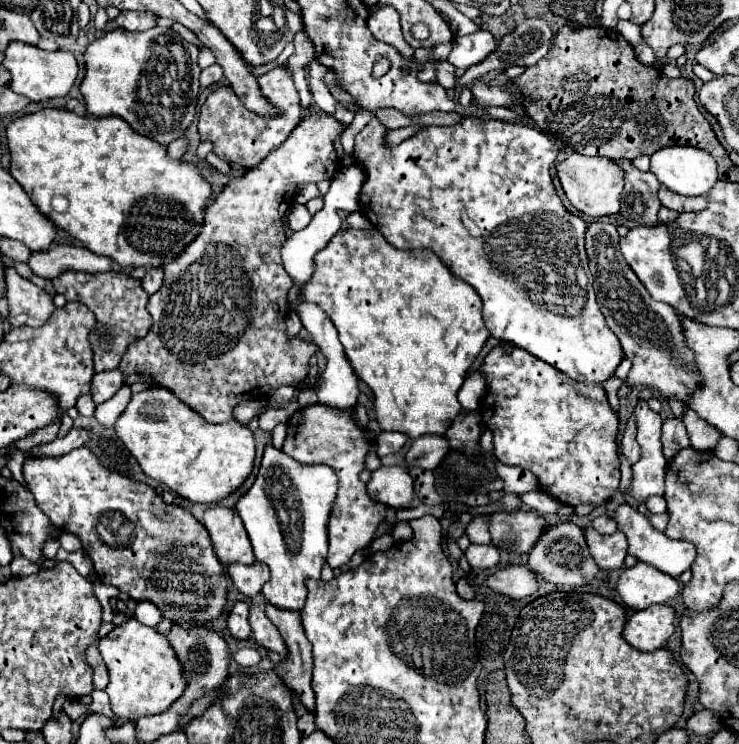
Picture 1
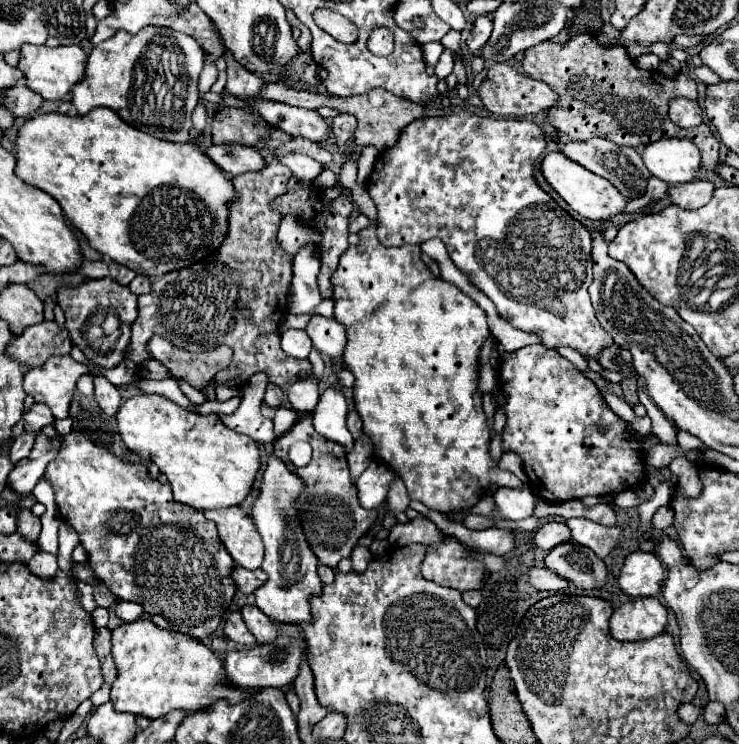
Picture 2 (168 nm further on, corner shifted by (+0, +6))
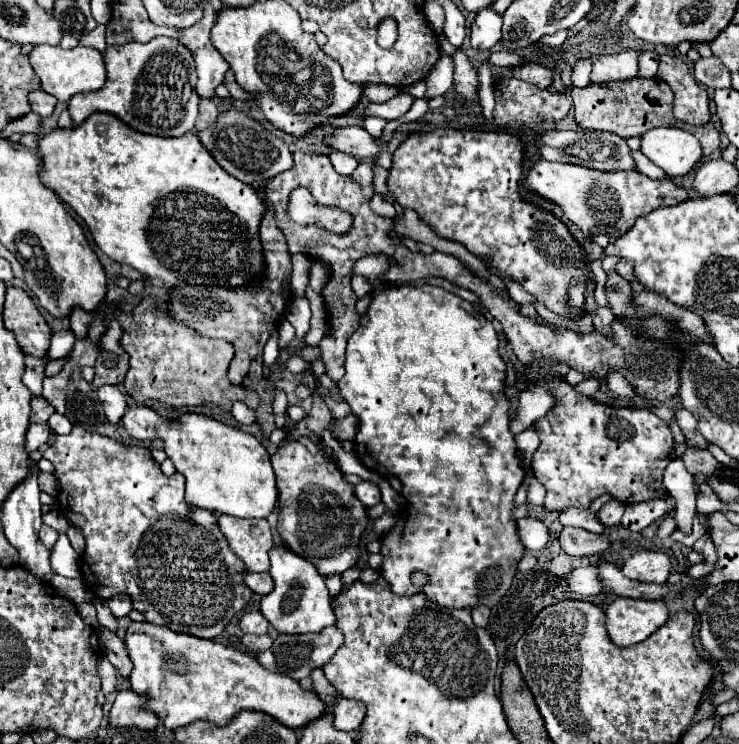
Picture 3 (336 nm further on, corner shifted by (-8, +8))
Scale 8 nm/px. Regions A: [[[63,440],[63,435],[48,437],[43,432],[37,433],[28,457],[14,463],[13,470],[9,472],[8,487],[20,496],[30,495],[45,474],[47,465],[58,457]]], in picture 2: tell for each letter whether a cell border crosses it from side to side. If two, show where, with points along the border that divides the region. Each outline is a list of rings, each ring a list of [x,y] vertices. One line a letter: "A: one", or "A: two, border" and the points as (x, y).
A: one

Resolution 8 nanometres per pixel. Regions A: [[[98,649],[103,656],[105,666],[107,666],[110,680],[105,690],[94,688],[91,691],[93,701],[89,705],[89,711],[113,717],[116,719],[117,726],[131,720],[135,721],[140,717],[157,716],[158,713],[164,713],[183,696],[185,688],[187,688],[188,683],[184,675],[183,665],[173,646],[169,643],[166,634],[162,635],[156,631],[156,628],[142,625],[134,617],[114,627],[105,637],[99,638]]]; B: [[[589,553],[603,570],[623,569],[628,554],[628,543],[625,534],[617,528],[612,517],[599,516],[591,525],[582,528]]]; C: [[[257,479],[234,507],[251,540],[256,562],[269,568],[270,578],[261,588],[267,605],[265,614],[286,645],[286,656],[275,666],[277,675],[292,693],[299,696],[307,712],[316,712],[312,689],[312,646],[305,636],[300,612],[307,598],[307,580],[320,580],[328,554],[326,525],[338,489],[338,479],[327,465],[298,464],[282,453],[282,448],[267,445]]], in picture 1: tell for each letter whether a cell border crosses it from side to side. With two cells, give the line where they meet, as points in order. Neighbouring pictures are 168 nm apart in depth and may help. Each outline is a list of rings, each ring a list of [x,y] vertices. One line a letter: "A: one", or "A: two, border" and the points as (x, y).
A: two, border (104, 690), (110, 702), (110, 709), (118, 717), (131, 719)
B: two, border (590, 525), (599, 533), (612, 533), (618, 529)
C: two, border (267, 604), (283, 608), (286, 611), (299, 612)

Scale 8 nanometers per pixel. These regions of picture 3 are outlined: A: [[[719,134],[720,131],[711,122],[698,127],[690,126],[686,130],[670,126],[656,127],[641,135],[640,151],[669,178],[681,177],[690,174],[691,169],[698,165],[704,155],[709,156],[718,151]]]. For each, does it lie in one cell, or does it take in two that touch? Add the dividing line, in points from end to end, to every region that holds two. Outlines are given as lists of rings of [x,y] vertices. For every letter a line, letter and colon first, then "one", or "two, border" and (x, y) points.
A: two, border (687, 128), (698, 140), (703, 155)

